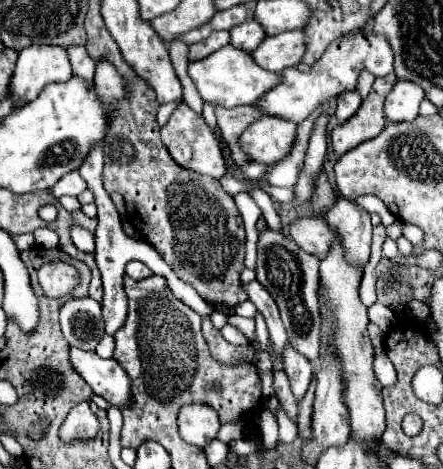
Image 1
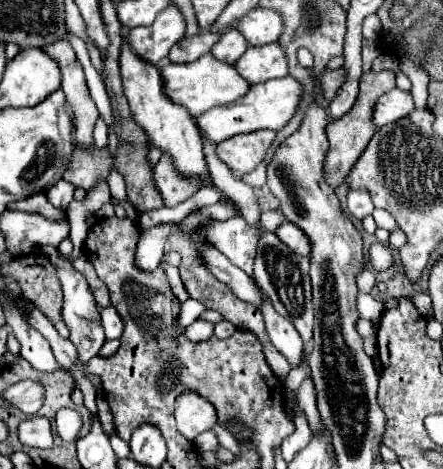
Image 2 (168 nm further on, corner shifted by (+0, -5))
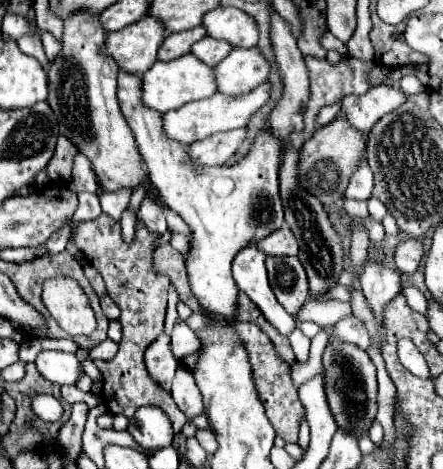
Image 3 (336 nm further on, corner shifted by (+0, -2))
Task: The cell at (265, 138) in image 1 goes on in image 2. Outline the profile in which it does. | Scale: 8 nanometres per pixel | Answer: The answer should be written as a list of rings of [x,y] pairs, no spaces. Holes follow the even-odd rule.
[[[253,131],[245,135],[229,137],[215,145],[217,157],[235,173],[249,173],[255,169],[275,139],[275,131]]]

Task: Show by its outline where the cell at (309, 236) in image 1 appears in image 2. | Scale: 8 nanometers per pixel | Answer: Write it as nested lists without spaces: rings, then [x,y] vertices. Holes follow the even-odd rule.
[[[289,221],[281,223],[275,229],[275,235],[297,255],[307,255],[309,253],[309,245],[307,245],[307,237],[303,237],[303,233],[299,233],[299,229],[295,229],[295,225],[291,225]]]

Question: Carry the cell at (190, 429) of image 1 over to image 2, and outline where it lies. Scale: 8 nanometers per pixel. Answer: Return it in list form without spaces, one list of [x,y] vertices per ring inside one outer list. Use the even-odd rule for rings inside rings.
[[[185,391],[175,401],[177,429],[193,441],[199,433],[211,429],[217,423],[215,407],[195,391]]]

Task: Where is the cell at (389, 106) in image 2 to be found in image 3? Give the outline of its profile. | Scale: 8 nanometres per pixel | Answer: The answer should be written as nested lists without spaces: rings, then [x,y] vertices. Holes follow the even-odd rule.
[[[375,86],[367,94],[343,98],[343,116],[361,132],[369,132],[385,114],[397,110],[407,96],[395,86]]]

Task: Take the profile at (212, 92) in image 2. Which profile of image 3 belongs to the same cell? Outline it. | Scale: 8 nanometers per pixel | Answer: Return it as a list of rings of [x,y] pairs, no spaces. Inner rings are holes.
[[[185,54],[169,62],[159,60],[141,78],[143,78],[143,104],[159,112],[175,110],[187,102],[203,100],[217,92],[215,90],[215,70],[209,68],[205,62],[199,62],[199,58],[195,58],[193,54]]]

